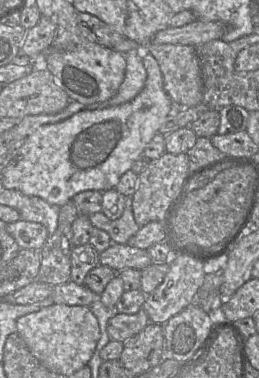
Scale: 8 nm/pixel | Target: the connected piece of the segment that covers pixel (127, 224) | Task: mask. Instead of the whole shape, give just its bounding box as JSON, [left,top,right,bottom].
[88,198,139,244]

